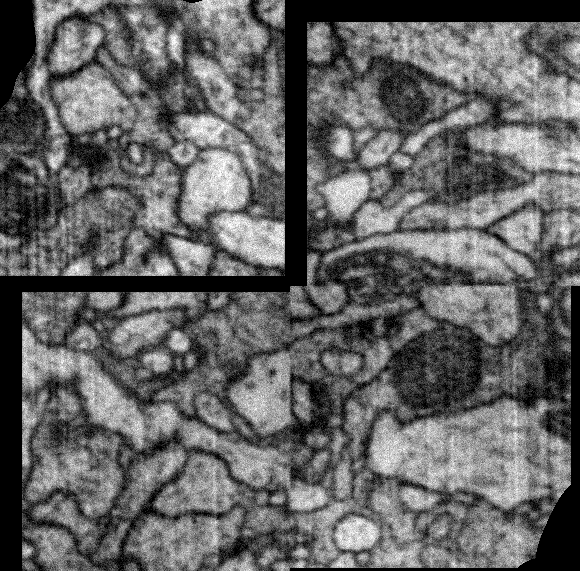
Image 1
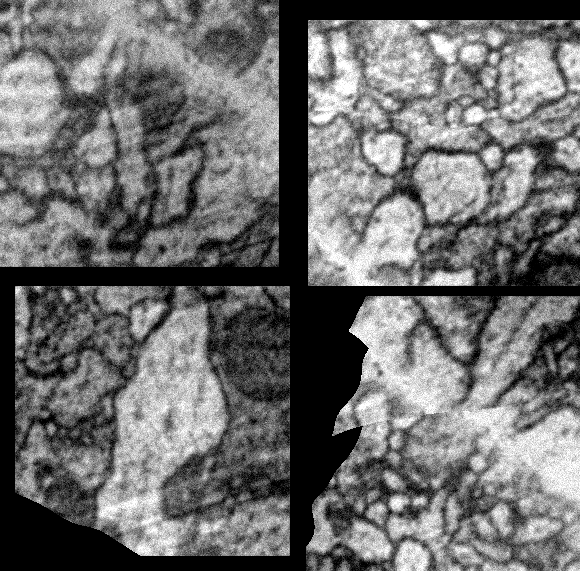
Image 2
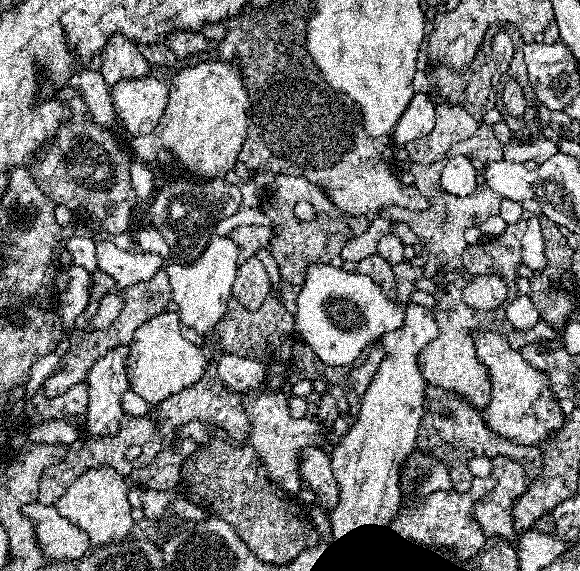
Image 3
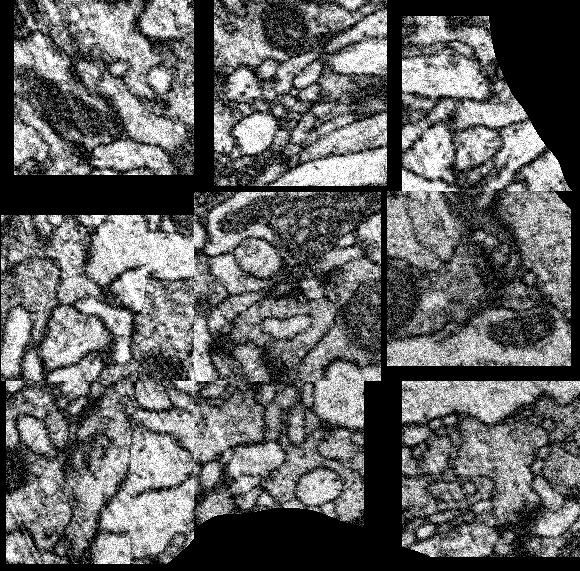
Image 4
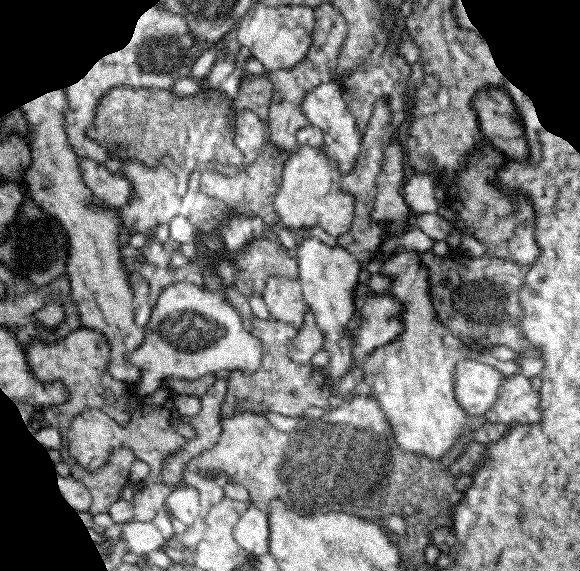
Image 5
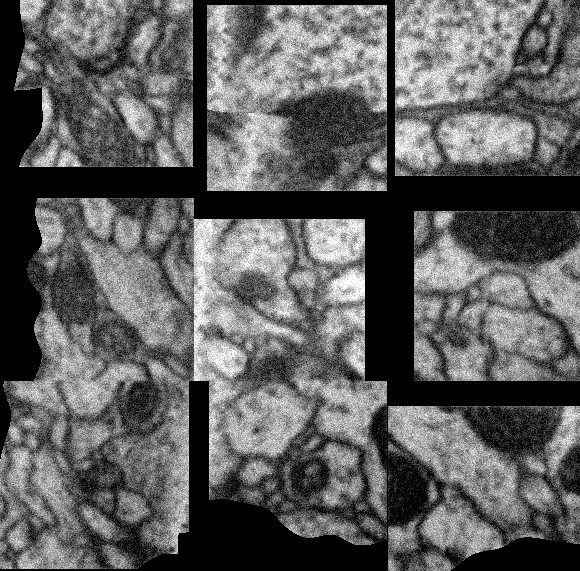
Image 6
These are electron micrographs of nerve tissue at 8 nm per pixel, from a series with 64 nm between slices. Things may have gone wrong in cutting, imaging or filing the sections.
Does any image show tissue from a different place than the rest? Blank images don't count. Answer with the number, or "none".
6

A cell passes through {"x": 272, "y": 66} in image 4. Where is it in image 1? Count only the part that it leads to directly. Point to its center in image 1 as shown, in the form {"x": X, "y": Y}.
{"x": 363, "y": 138}

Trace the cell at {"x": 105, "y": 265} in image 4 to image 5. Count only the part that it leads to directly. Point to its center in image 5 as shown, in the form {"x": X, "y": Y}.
{"x": 309, "y": 197}

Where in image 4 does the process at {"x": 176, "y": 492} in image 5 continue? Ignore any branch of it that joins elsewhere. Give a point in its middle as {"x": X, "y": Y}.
{"x": 321, "y": 486}

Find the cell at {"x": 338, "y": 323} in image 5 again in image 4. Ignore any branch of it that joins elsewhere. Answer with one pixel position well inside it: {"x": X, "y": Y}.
{"x": 158, "y": 254}

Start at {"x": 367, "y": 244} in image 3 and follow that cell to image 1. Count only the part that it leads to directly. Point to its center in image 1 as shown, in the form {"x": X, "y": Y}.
{"x": 304, "y": 408}

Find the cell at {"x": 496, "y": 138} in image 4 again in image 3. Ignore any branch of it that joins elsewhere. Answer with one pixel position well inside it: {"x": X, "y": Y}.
{"x": 120, "y": 58}

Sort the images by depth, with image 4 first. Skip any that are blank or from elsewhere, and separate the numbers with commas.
4, 1, 2, 3, 5

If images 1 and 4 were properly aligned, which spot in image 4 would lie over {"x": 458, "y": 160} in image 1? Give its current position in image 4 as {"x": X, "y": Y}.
{"x": 357, "y": 84}

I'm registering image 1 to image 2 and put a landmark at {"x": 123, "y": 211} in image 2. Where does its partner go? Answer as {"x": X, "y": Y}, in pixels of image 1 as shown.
{"x": 575, "y": 198}

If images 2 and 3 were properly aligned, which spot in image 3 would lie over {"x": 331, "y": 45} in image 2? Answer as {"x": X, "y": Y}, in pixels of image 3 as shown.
{"x": 289, "y": 475}

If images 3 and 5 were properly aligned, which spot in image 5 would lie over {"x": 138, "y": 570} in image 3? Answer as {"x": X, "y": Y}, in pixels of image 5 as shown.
{"x": 211, "y": 2}

